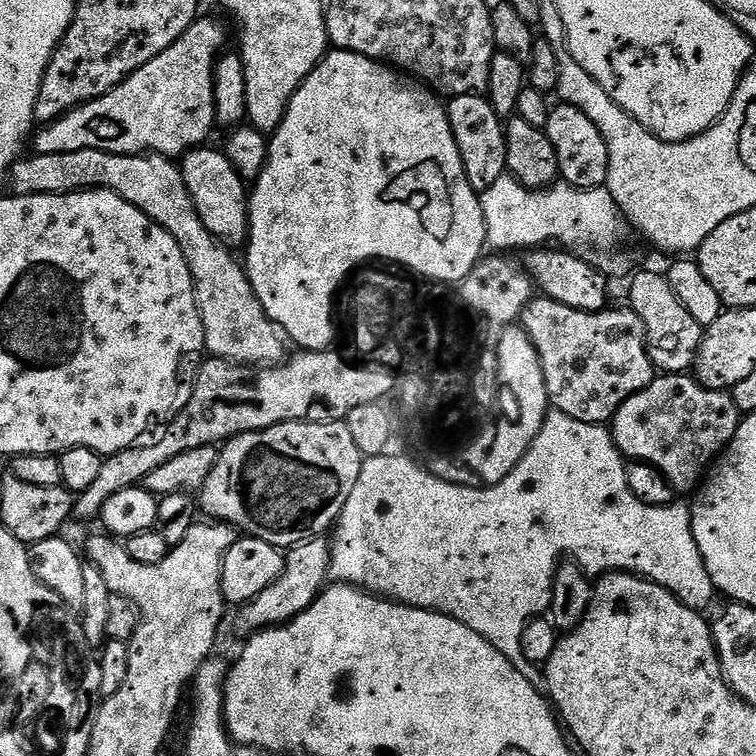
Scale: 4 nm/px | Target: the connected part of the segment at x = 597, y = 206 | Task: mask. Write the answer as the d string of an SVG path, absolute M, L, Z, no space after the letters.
M505 174L490 186L490 190L479 193L482 214L486 222L487 247L500 254L515 253L515 248L532 250L537 246L559 246L574 256L581 256L587 264L593 264L605 277L620 276L628 268L628 256L620 249L624 235L630 232L630 225L624 219L618 202L609 194L607 187L575 188L563 182L549 188L527 188L510 174Z

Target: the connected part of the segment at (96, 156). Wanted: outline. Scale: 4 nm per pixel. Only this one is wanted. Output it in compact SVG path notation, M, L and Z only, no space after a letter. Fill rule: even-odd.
M78 150L45 156L32 154L17 160L10 173L10 188L18 196L105 188L126 198L126 202L138 206L142 214L158 222L158 226L162 226L162 230L169 232L174 242L182 246L182 254L186 258L186 266L190 266L194 282L207 355L217 360L233 360L236 364L253 366L275 366L285 359L285 337L266 314L262 302L258 302L245 265L232 257L235 256L233 249L206 230L186 190L184 175L169 157L155 154L123 156L102 150Z

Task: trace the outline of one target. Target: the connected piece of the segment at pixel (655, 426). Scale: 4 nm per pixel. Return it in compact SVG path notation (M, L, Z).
M660 374L652 379L646 390L638 390L638 394L622 402L620 409L612 416L610 431L621 456L658 469L677 493L691 493L705 479L717 457L728 447L741 419L742 414L732 400L731 391L710 390L688 374Z

